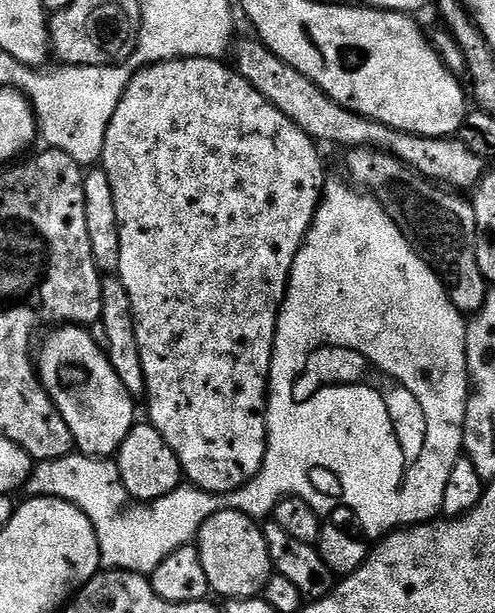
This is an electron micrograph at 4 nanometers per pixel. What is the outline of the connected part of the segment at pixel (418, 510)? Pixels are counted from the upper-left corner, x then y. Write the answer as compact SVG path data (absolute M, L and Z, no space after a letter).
M330 179L325 182L314 221L296 255L296 263L292 263L286 298L283 299L278 312L276 339L270 364L270 387L266 398L266 454L260 471L247 485L225 495L215 495L205 493L203 489L198 489L195 485L183 483L168 495L155 501L131 503L130 494L127 493L126 488L122 486L121 479L118 478L117 460L87 457L75 451L68 457L35 464L30 480L24 486L25 492L28 491L27 494L30 497L59 497L72 503L80 511L84 511L84 515L88 515L88 519L96 531L102 565L106 569L126 569L130 573L149 575L161 561L168 559L168 555L172 555L172 551L191 544L197 538L203 523L212 519L212 515L216 515L218 510L235 509L255 519L269 518L273 514L274 508L286 497L304 499L304 503L308 503L308 507L312 507L320 515L327 515L326 513L343 505L344 508L354 512L355 519L362 524L363 531L361 530L361 532L367 538L374 537L373 539L381 539L412 525L424 525L427 521L435 520L441 514L444 503L444 486L448 484L448 478L452 476L452 467L456 467L459 457L464 453L462 448L464 415L466 414L466 404L470 398L470 372L466 358L468 321L464 314L454 306L452 299L448 299L448 291L442 286L438 274L426 266L424 259L420 259L418 252L410 246L408 239L400 231L400 227L396 227L396 223L392 223L392 219L384 211L381 203L371 197L369 193L359 191L353 184L342 181Z

